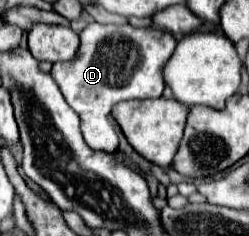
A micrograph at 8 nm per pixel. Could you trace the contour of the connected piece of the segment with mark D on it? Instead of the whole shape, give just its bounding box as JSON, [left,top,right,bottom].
[51,23,177,153]

